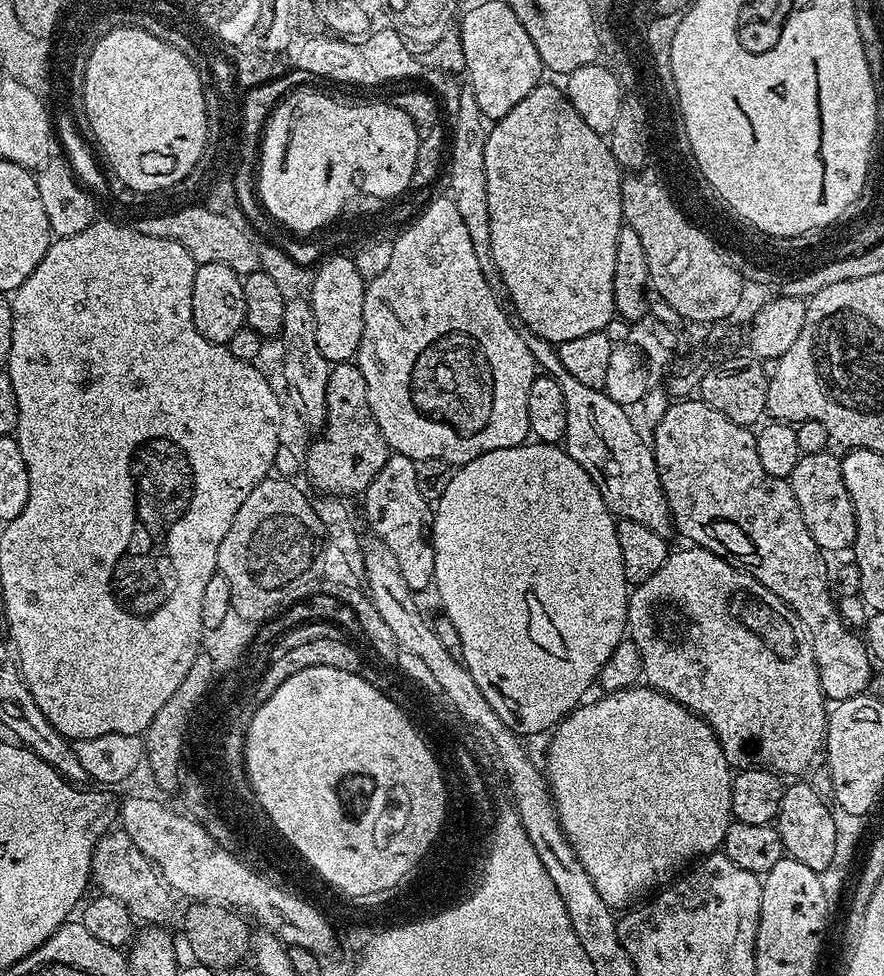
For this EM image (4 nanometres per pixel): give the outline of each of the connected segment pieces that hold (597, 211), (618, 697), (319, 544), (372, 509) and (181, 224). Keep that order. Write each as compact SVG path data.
M537 84L510 114L491 125L485 142L485 178L486 206L489 207L490 250L496 263L498 274L505 283L504 291L507 298L512 299L511 311L520 315L519 323L530 329L546 342L558 346L562 342L570 342L570 338L582 338L582 334L594 334L605 331L608 323L617 315L614 302L614 250L618 250L618 234L624 224L622 214L622 190L620 181L622 169L616 163L607 139L601 133L590 130L586 122L582 122L578 110L568 100L563 87L555 88L552 84Z
M647 686L623 688L617 692L601 695L601 697L601 700L589 699L587 702L581 703L556 725L551 733L552 741L548 744L546 784L550 789L550 799L556 813L556 821L560 823L564 837L574 850L574 854L578 856L582 870L586 870L590 882L594 882L594 890L598 890L598 894L602 894L602 902L606 902L608 908L624 910L633 903L633 901L631 902L632 896L640 896L643 892L651 893L653 890L659 889L665 882L673 879L672 872L679 873L685 867L683 864L687 860L695 861L697 858L703 858L709 852L715 852L723 845L728 825L734 819L732 815L734 769L728 763L726 754L722 754L722 746L712 728L700 716L694 715L689 708L682 706L677 700Z
M262 479L250 490L246 502L242 502L238 514L234 514L234 522L230 522L230 530L226 530L226 538L222 538L222 546L218 546L216 555L217 573L226 578L230 586L232 610L253 626L273 620L288 608L308 599L316 588L316 579L326 568L324 530L321 519L314 514L310 496L288 480L272 479Z
M389 455L386 466L382 466L378 474L374 474L374 482L370 482L370 486L362 493L362 500L364 516L368 519L368 528L373 532L372 536L384 544L397 559L403 587L408 587L412 592L420 592L434 581L434 550L430 535L430 504L422 498L422 494L418 494L418 477L414 474L415 469L416 461L405 456Z
M215 207L180 208L177 212L166 213L165 216L144 216L140 221L135 221L134 227L138 230L138 234L178 242L178 246L188 251L197 264L222 262L239 272L241 277L256 271L256 257L248 247L248 241L244 240L244 236L233 228L232 224L219 217L219 211Z

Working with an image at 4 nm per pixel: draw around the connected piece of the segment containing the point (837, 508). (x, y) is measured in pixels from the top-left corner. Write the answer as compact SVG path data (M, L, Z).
M832 450L803 454L794 466L790 477L792 493L798 502L798 510L810 530L810 538L825 554L851 549L856 542L856 515L846 482L842 478L841 457Z

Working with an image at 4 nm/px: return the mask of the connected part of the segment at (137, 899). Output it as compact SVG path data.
M112 830L101 837L99 843L96 844L94 854L91 858L91 881L103 895L110 896L116 901L122 902L126 906L133 919L142 920L141 923L147 925L155 925L165 927L169 925L169 921L175 916L177 917L178 908L174 904L175 897L169 890L168 886L163 882L161 875L157 872L155 865L143 855L141 850L132 842L131 838L123 830Z

